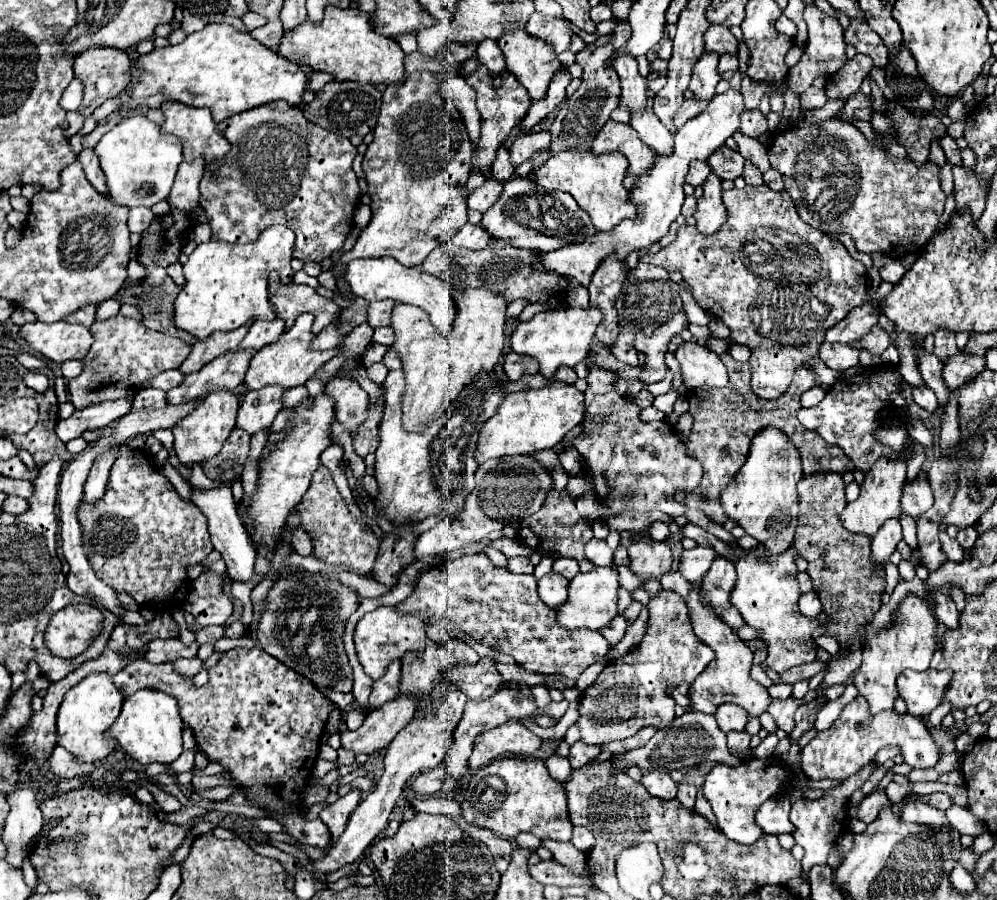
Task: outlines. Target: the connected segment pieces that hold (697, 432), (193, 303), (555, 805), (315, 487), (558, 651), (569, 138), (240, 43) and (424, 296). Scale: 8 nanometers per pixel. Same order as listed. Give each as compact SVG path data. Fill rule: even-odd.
M733 362L729 364L729 384L725 388L697 390L697 392L689 392L687 396L691 406L689 414L693 416L693 428L685 446L687 446L687 454L691 458L697 458L703 466L703 480L697 488L703 500L697 504L697 508L703 510L715 522L725 522L725 516L719 504L719 496L723 488L733 480L733 476L745 464L753 436L767 426L773 426L785 432L787 440L799 450L803 464L811 464L811 468L831 470L837 474L853 472L853 462L845 456L845 452L841 452L837 446L827 446L821 440L821 436L801 428L801 422L797 420L797 412L803 408L797 402L801 392L793 390L783 394L777 400L761 400L759 396L753 396L753 390L749 388L749 384L751 384L749 364Z
M271 226L263 232L257 244L221 244L211 240L199 244L183 266L187 284L175 300L175 324L189 332L195 340L205 340L213 332L231 332L249 320L273 320L275 312L267 300L269 272L279 272L281 284L289 284L293 254L293 230L285 226Z
M503 758L489 764L489 768L481 768L481 772L475 774L475 780L481 780L485 776L499 776L507 786L507 798L499 810L487 810L479 812L475 808L467 808L469 822L487 828L503 838L513 840L519 832L531 832L539 836L541 840L557 840L557 842L569 842L573 824L569 820L567 812L567 794L561 784L557 784L545 764L541 760L521 760L521 758Z
M319 466L313 474L311 486L305 494L305 498L299 502L295 512L301 516L301 528L313 536L313 556L319 560L325 560L327 564L349 564L359 574L371 574L377 552L379 552L379 540L375 534L367 534L365 526L361 522L355 522L347 510L347 504L339 496L331 474L325 466Z
M485 554L445 561L425 570L413 594L397 604L397 612L421 616L427 638L435 644L469 636L513 656L527 672L557 674L569 680L577 680L587 666L603 660L611 648L599 632L559 626L557 612L541 604L537 596L535 576L511 574L505 568L497 568ZM467 566L471 566L471 574Z
M599 46L595 52L581 50L575 54L577 64L583 68L583 82L577 88L577 92L565 102L567 108L561 108L557 118L553 120L549 132L551 132L551 144L547 150L551 152L563 152L563 150L577 150L587 152L591 150L591 142L595 140L601 126L609 120L611 112L617 108L617 100L621 94L619 76L613 68L605 68L605 60L613 54L613 46Z
M207 24L201 32L189 34L181 44L155 48L149 54L135 58L135 68L141 68L137 82L129 88L129 102L123 108L161 108L163 102L173 100L193 108L209 108L215 122L227 120L237 112L257 108L257 104L267 104L273 100L285 100L291 106L301 104L301 96L307 86L307 76L295 62L281 58L263 44L259 44L251 34L241 34L229 24Z
M361 258L361 260L351 260L347 264L347 282L353 290L355 296L365 298L367 302L375 300L397 300L403 304L413 304L419 306L427 312L433 328L437 330L439 336L449 336L455 326L455 316L457 316L457 304L451 292L449 282L431 276L419 268L405 268L397 260L391 258Z

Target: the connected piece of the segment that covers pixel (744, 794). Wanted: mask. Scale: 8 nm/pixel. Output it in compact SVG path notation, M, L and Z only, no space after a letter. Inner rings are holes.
M747 758L747 760L741 760L737 766L729 766L723 762L715 764L715 768L705 776L703 792L713 808L719 830L739 844L753 844L763 836L763 830L755 822L757 808L767 798L785 794L785 790L789 788L789 782L791 782L791 778L789 778L787 766L781 760Z

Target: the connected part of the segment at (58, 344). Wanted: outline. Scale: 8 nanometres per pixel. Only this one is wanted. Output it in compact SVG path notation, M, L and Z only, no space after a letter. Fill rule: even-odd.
M59 320L57 324L25 324L19 330L19 336L41 356L53 362L83 360L93 344L89 328L81 324L67 324Z

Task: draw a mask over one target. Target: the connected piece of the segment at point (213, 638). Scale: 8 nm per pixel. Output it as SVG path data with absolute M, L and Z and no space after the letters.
M205 626L201 632L197 632L197 642L199 644L215 644L223 636L223 626Z

